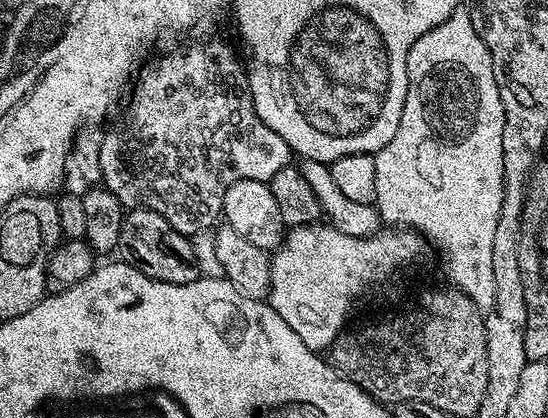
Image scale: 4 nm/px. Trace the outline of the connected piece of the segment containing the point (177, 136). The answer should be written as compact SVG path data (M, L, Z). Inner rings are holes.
M212 38L186 47L176 66L160 62L149 70L141 69L130 90L132 103L112 127L104 130L100 149L103 189L114 192L128 210L158 212L178 232L191 236L217 225L230 184L238 184L238 180L269 182L274 172L289 166L294 158L292 149L258 116L248 87L248 71L238 54L237 58L222 39Z

